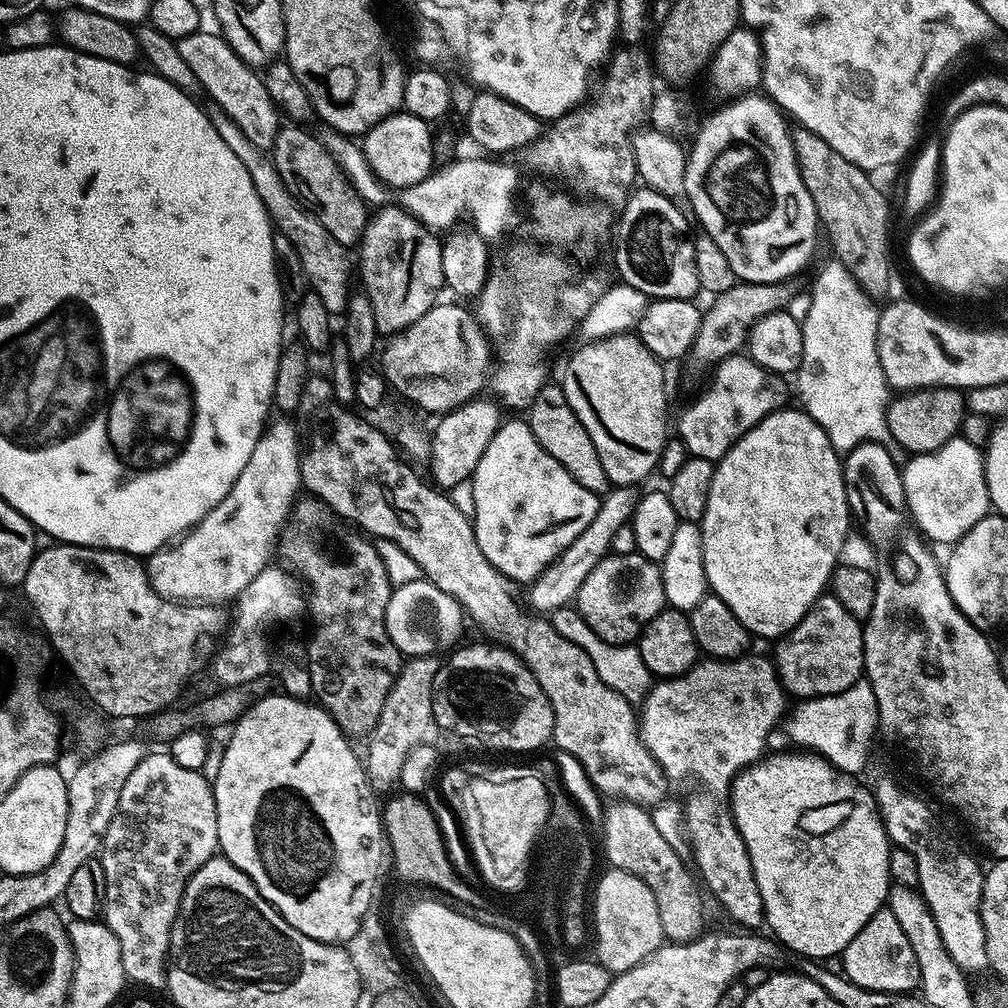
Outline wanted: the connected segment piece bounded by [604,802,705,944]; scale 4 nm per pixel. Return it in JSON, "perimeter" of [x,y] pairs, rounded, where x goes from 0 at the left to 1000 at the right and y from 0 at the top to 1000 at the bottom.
{"perimeter":[[[622,796],[604,798],[607,799],[604,800],[603,807],[599,810],[599,845],[603,848],[604,855],[607,856],[604,858],[608,862],[624,865],[637,871],[637,875],[641,875],[641,879],[645,879],[645,883],[649,887],[649,895],[653,895],[653,911],[657,911],[660,934],[668,937],[684,937],[687,933],[694,932],[699,924],[698,893],[694,890],[696,881],[691,870],[688,866],[688,870],[683,866],[682,859],[675,854],[675,849],[667,842],[666,835],[655,826],[654,819],[647,814],[647,810],[643,807],[646,805],[642,801]]]}

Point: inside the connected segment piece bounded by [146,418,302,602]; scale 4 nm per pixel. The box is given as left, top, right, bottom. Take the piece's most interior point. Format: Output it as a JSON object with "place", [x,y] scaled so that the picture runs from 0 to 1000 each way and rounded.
{"place":[214,556]}

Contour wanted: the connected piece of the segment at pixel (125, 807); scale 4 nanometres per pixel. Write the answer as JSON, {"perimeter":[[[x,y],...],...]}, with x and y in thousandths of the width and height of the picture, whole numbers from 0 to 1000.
{"perimeter":[[[163,744],[148,745],[147,750],[141,752],[130,765],[125,778],[121,780],[119,786],[119,798],[115,809],[108,815],[107,822],[104,824],[102,838],[98,843],[97,852],[101,859],[101,867],[105,871],[105,887],[103,888],[103,904],[101,913],[107,916],[107,921],[111,924],[110,932],[117,941],[117,956],[123,961],[123,967],[128,973],[136,972],[139,976],[144,976],[147,980],[155,980],[164,975],[165,972],[165,953],[167,951],[167,939],[171,934],[171,920],[175,914],[175,908],[181,895],[181,887],[187,878],[187,872],[192,868],[203,855],[215,848],[218,836],[216,835],[216,812],[214,811],[214,797],[207,771],[202,771],[201,765],[193,766],[185,764],[185,760],[177,760],[173,752]]]}

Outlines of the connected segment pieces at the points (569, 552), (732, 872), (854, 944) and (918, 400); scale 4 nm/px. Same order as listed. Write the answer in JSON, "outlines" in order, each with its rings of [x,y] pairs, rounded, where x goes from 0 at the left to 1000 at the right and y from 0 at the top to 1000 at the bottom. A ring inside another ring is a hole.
{"outlines":[[[[611,482],[598,489],[593,510],[589,510],[589,518],[585,518],[585,522],[581,522],[581,526],[577,526],[577,530],[573,530],[573,534],[569,534],[569,538],[562,542],[559,550],[549,560],[542,562],[539,569],[528,576],[523,584],[524,595],[533,608],[545,609],[552,603],[566,600],[570,596],[577,577],[581,577],[581,569],[585,569],[585,565],[589,565],[589,562],[593,562],[593,558],[597,558],[597,554],[607,548],[610,528],[626,517],[631,499],[636,493],[636,489],[631,487],[627,482]]],[[[739,649],[732,655],[695,654],[687,664],[675,671],[656,674],[648,678],[637,697],[633,710],[633,725],[637,736],[648,752],[659,762],[659,769],[688,770],[694,777],[694,783],[683,794],[683,803],[679,806],[679,817],[683,820],[683,829],[687,832],[687,845],[690,848],[690,857],[694,860],[693,872],[697,880],[710,888],[710,893],[722,904],[726,913],[731,913],[738,923],[754,923],[759,920],[760,910],[756,899],[756,887],[744,859],[744,847],[736,827],[731,823],[726,811],[724,787],[726,775],[736,762],[749,758],[759,749],[758,737],[762,734],[762,725],[775,717],[780,706],[780,688],[774,671],[770,668],[769,658],[758,651]]],[[[878,899],[855,919],[855,924],[857,929],[847,927],[843,938],[837,940],[837,968],[859,982],[904,985],[913,975],[913,959],[895,919],[891,919],[891,911]]],[[[918,385],[905,387],[881,402],[881,426],[886,438],[901,447],[926,448],[938,438],[949,436],[958,412],[958,393],[951,385]]]]}

